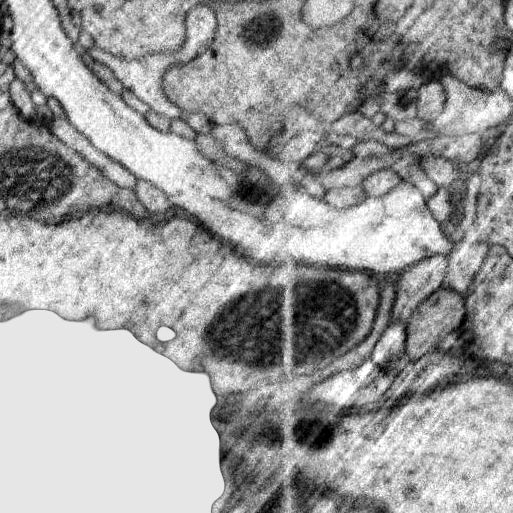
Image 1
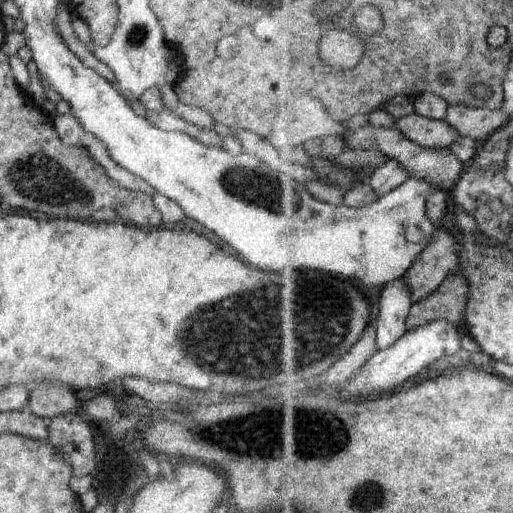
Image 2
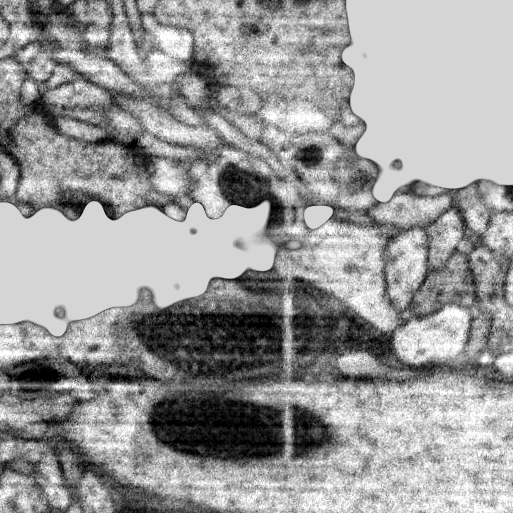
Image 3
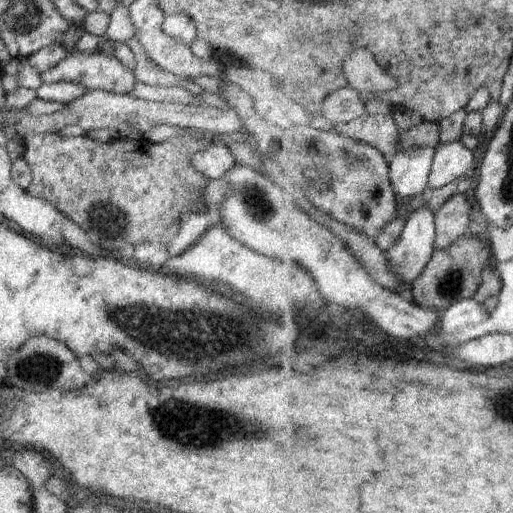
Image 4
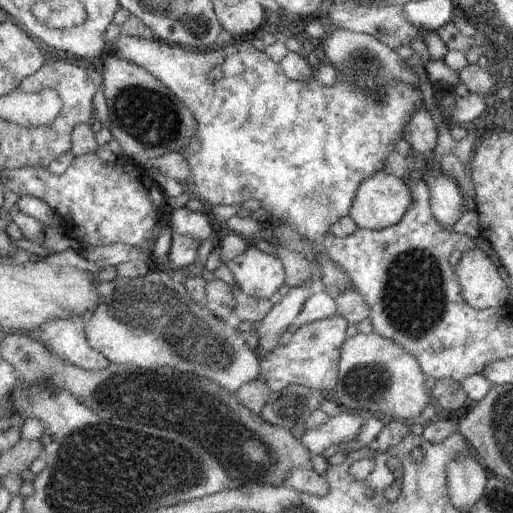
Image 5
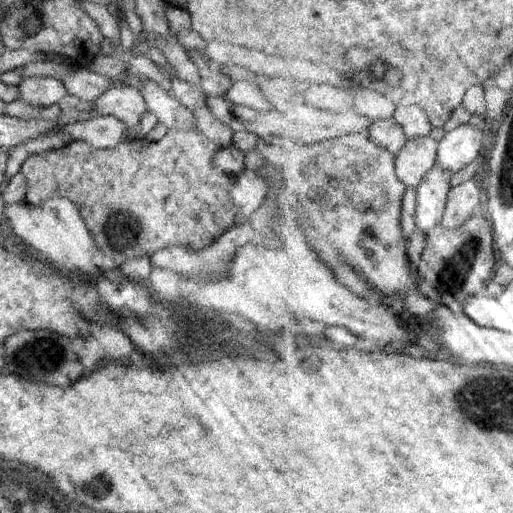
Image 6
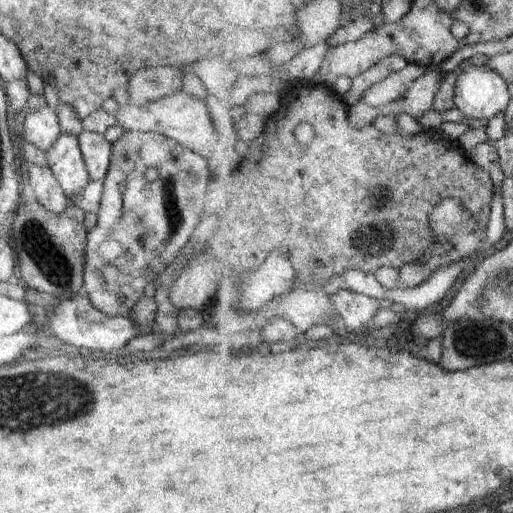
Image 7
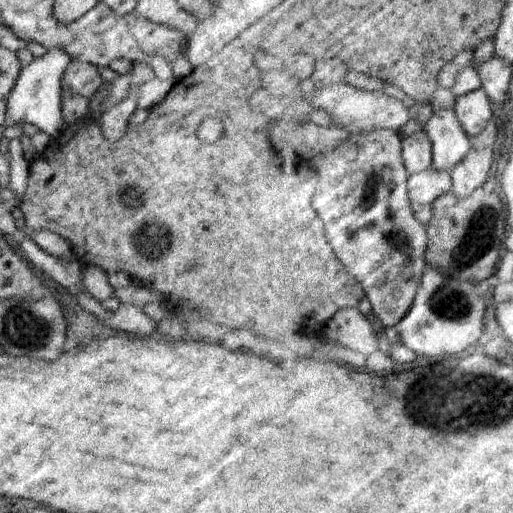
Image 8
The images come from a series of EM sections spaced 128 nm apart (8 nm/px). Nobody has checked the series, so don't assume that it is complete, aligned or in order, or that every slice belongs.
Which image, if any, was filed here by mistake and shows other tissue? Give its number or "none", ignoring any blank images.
5

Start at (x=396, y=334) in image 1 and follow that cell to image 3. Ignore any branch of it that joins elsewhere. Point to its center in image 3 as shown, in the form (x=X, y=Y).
(x=409, y=257)

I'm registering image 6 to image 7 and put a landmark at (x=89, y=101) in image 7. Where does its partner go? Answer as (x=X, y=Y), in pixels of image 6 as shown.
(x=423, y=101)

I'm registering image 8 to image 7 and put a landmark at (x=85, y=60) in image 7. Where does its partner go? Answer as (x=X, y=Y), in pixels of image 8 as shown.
(x=427, y=60)

